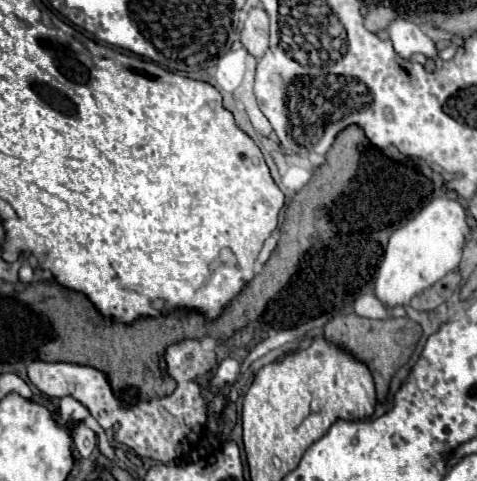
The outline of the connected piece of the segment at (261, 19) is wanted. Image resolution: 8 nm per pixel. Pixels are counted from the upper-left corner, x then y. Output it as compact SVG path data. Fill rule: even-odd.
M261 7L249 11L239 39L255 59L259 59L269 49L269 17Z

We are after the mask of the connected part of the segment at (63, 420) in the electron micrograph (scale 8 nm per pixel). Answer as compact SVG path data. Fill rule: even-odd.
M63 397L61 405L59 405L59 415L55 417L55 421L59 425L67 425L69 421L73 423L81 423L87 417L87 407L81 405L79 401L75 401L73 397Z

